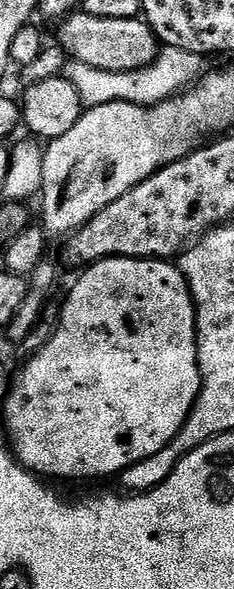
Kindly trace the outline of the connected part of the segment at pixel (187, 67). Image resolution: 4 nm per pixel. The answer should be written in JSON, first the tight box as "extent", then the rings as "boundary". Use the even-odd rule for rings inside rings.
{"extent":[62,45,207,107],"boundary":[[[164,45],[157,53],[156,59],[146,68],[129,72],[105,72],[94,67],[84,66],[77,61],[68,61],[62,75],[75,86],[84,107],[105,105],[109,101],[125,100],[128,104],[149,107],[169,100],[186,88],[195,84],[207,71],[206,57],[191,54],[178,47]]]}

